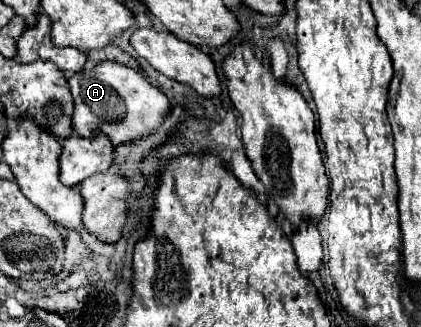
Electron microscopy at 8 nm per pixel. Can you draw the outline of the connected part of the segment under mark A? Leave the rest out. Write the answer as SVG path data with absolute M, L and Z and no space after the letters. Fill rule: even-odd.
M105 61L85 73L77 73L69 79L69 87L75 99L75 133L81 137L93 137L95 131L101 131L111 137L113 145L133 143L155 133L173 109L169 97L163 91L153 87L135 69L121 63Z

